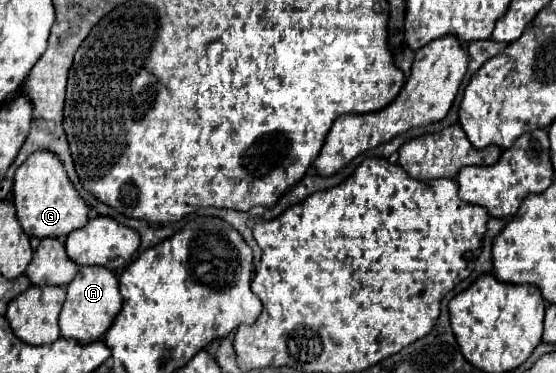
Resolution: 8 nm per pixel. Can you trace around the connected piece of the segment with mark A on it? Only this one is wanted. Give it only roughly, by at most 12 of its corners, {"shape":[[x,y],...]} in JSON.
{"shape":[[82,266],[68,284],[60,334],[102,340],[122,308],[118,280]]}

